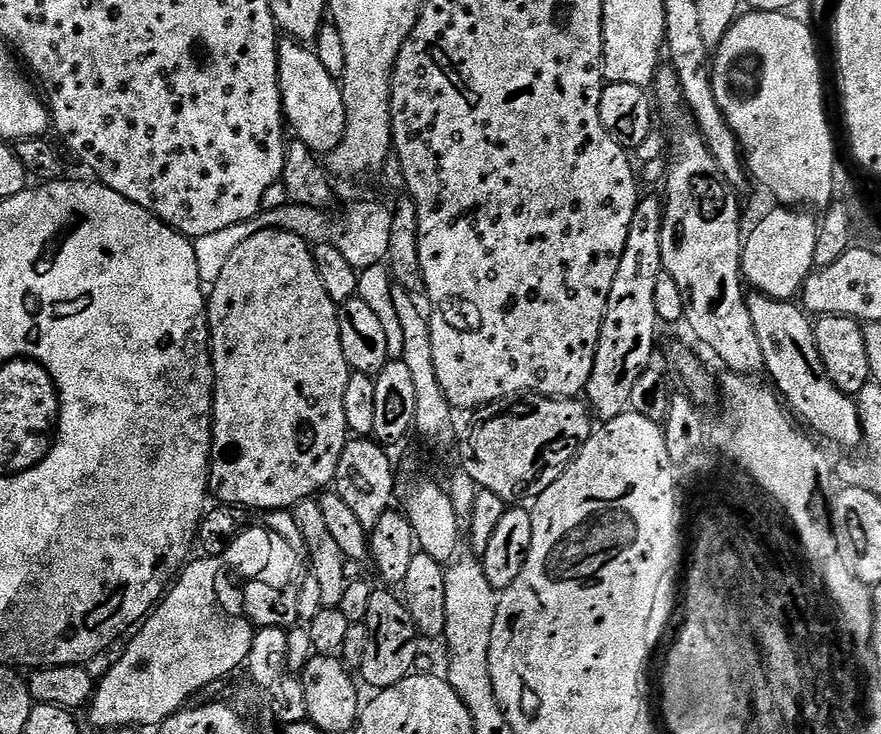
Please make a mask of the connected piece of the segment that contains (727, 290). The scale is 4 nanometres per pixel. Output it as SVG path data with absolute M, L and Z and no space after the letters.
M695 127L684 128L670 140L670 152L676 155L667 169L666 187L668 197L663 197L664 225L662 226L661 262L663 271L678 282L678 290L684 295L684 320L688 328L725 364L729 372L751 377L754 372L765 371L762 346L758 346L758 334L754 334L754 322L750 322L750 310L746 288L742 283L740 258L742 255L742 232L740 236L741 197L717 172L714 158Z

